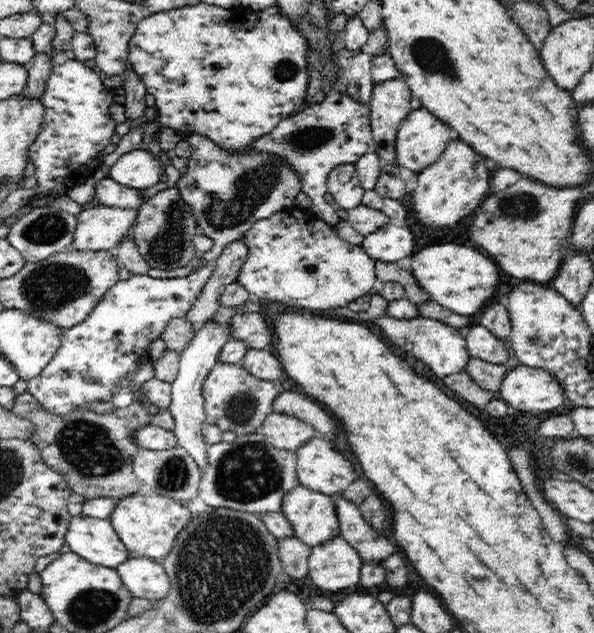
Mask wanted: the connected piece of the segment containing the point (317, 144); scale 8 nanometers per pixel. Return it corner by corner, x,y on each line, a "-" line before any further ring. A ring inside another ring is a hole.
332,89
332,91
328,93
328,97
324,97
324,101
312,104
303,111
296,112
280,120
273,127
272,131
256,138
245,150
232,150
232,148
226,150
228,154
236,154
236,156
242,156
243,154
260,154
262,152
262,154
270,154
270,156
276,156
288,162
290,168
299,175
302,186
301,191
306,193
312,200
310,209
312,209
321,220
324,220
324,222
334,227
340,221
340,218
337,214
336,207
324,199
324,195
326,195
327,192
328,175
330,175
338,165
355,164
356,161
360,160
360,157
372,151
372,145
373,137
371,134
370,109
368,105
360,101
355,101
355,99
344,90

